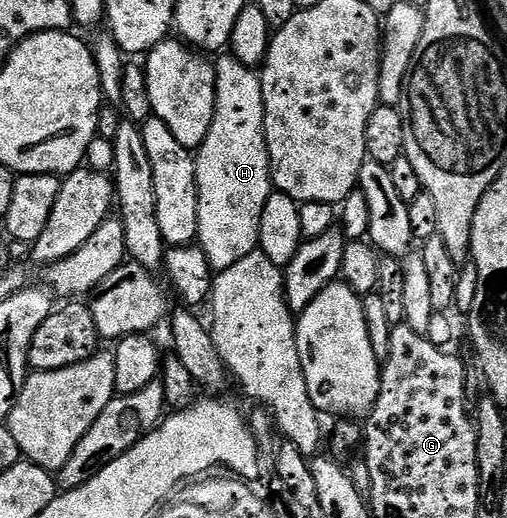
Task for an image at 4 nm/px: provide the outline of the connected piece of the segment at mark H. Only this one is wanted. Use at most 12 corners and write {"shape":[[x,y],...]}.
{"shape":[[215,67],[199,144],[198,248],[216,274],[259,249],[273,191],[260,74]]}

